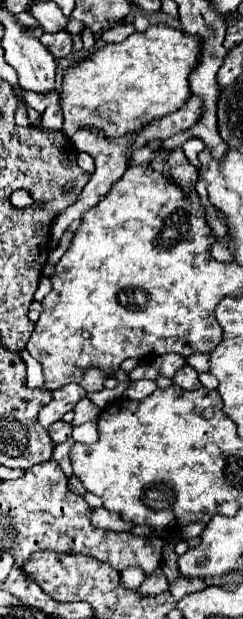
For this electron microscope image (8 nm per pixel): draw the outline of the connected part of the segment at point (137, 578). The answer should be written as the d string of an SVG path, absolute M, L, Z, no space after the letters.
M127 567L121 571L121 579L123 579L123 585L125 587L139 587L141 581L145 579L145 573L141 567Z

